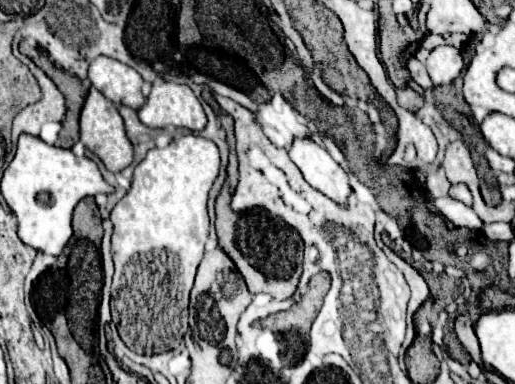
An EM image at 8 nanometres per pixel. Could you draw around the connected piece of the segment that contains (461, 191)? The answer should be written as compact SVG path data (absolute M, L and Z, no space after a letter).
M451 184L449 196L453 200L459 200L459 202L467 204L467 206L473 206L473 196L471 196L471 192L469 192L469 188L465 184Z

